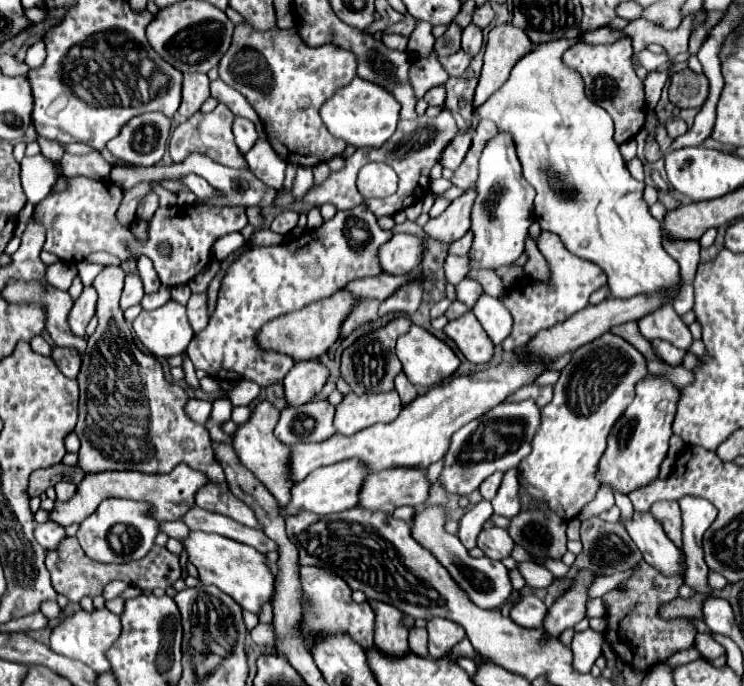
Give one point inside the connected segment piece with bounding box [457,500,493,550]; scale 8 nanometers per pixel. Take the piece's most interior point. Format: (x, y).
(471, 524)

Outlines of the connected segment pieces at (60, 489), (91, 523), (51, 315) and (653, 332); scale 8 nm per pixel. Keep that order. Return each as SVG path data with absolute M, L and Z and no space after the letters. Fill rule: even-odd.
M59 482L59 484L55 484L55 492L56 499L61 500L69 500L73 494L75 494L75 484L73 482Z
M107 498L99 504L99 508L79 526L77 530L77 540L83 548L83 552L95 560L95 562L103 562L103 564L125 564L131 560L139 560L143 558L155 544L155 536L157 536L157 520L153 520L151 516L147 516L145 512L149 510L149 504L135 504L131 500L119 500L119 498ZM115 524L125 524L131 530L131 544L121 544L121 552L115 552L109 544L109 530Z
M13 282L7 284L3 290L5 300L9 302L19 302L19 300L31 300L31 302L41 302L47 308L47 330L53 338L53 342L57 346L67 346L67 348L75 348L81 356L85 354L87 342L81 336L75 336L69 328L67 316L69 310L73 306L73 300L67 292L53 288L53 286L41 286L37 282L33 282L31 286L27 286L25 282Z
M665 306L665 308L653 312L651 316L643 316L637 322L637 326L645 338L669 340L673 346L677 346L685 352L689 350L689 346L693 342L693 336L688 326L675 314L673 306Z

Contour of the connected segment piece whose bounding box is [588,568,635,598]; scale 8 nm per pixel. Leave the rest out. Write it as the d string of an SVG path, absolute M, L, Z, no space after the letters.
M631 568L631 570L617 572L611 576L599 576L588 589L589 598L603 597L609 590L617 587L619 583L629 578L634 571L635 569Z

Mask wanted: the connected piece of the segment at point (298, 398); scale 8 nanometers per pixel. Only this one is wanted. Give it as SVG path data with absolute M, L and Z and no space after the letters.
M299 360L283 380L289 406L301 406L321 392L329 378L329 370L321 360Z

